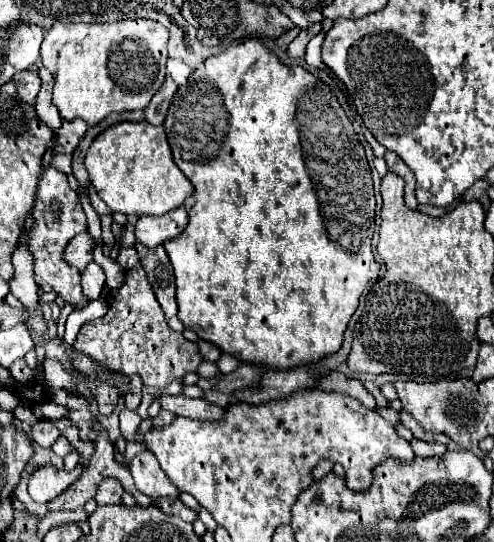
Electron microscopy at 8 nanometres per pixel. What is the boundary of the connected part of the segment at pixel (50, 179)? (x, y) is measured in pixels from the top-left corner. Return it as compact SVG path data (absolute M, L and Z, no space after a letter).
M56 168L44 170L40 184L38 184L38 194L36 194L36 204L34 204L34 218L36 226L32 228L30 234L30 250L34 256L34 276L40 286L50 284L62 300L72 302L76 308L86 306L86 298L80 288L80 274L72 270L66 262L62 262L62 252L64 246L80 232L86 232L86 214L78 202L78 194L70 188L66 174L58 172Z

